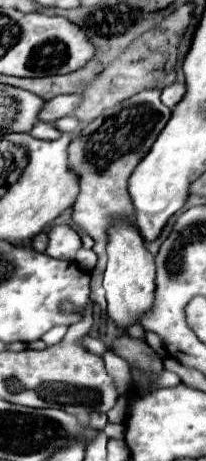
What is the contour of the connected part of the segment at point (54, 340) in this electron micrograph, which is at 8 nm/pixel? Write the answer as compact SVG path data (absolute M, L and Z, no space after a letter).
M55 326L42 337L42 340L47 346L57 345L65 337L65 333L67 333L66 326Z

